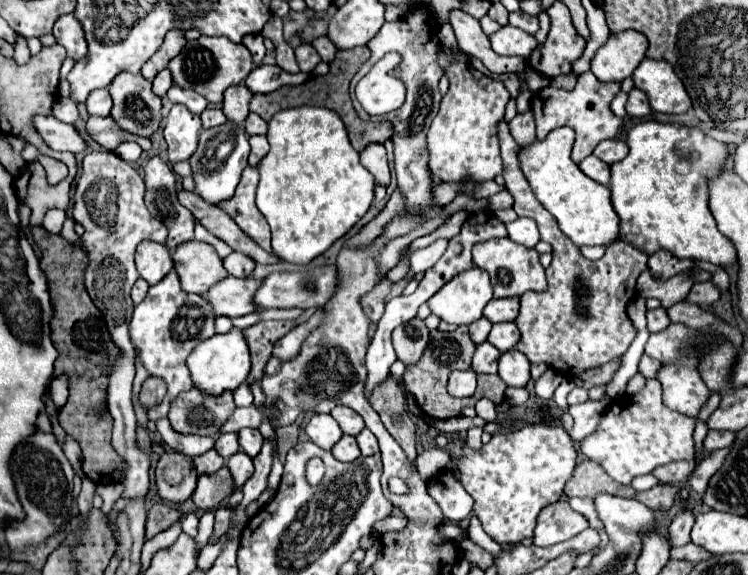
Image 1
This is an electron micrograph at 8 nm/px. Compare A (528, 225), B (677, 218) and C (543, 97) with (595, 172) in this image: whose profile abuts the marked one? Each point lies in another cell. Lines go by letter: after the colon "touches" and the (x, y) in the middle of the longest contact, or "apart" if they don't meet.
A: apart
B: touches (610, 174)
C: touches (585, 157)

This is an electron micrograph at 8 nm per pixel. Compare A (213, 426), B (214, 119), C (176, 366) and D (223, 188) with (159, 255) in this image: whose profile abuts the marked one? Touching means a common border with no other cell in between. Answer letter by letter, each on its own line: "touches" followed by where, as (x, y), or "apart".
A: apart
B: apart
C: touches (162, 279)
D: apart

